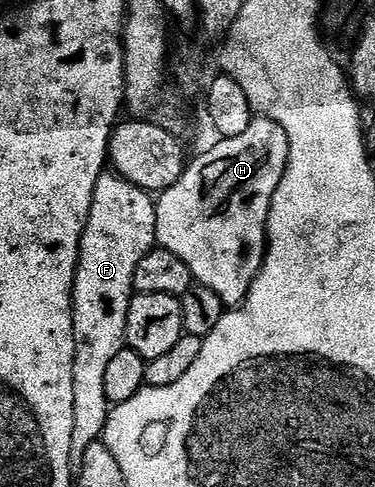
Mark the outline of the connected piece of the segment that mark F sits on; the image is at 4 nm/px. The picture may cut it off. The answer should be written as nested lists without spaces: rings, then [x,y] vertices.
[[[104,170],[93,193],[83,240],[79,246],[79,268],[75,271],[75,364],[73,365],[73,441],[71,465],[79,469],[89,445],[103,439],[109,404],[105,397],[105,373],[113,357],[127,341],[129,305],[135,291],[133,275],[141,257],[154,251],[157,213],[155,199],[137,185],[125,181],[114,170]]]

